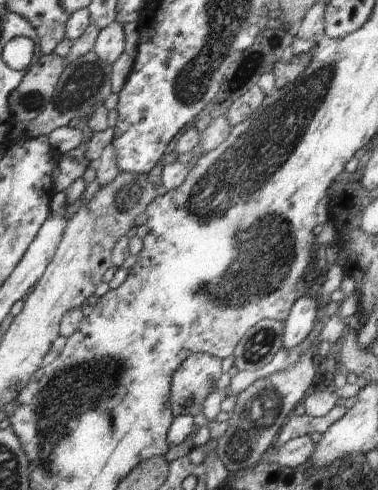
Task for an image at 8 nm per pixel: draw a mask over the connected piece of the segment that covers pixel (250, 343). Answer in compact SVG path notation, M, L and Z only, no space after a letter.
M263 319L244 333L234 348L233 371L262 369L280 351L283 341L284 322Z

